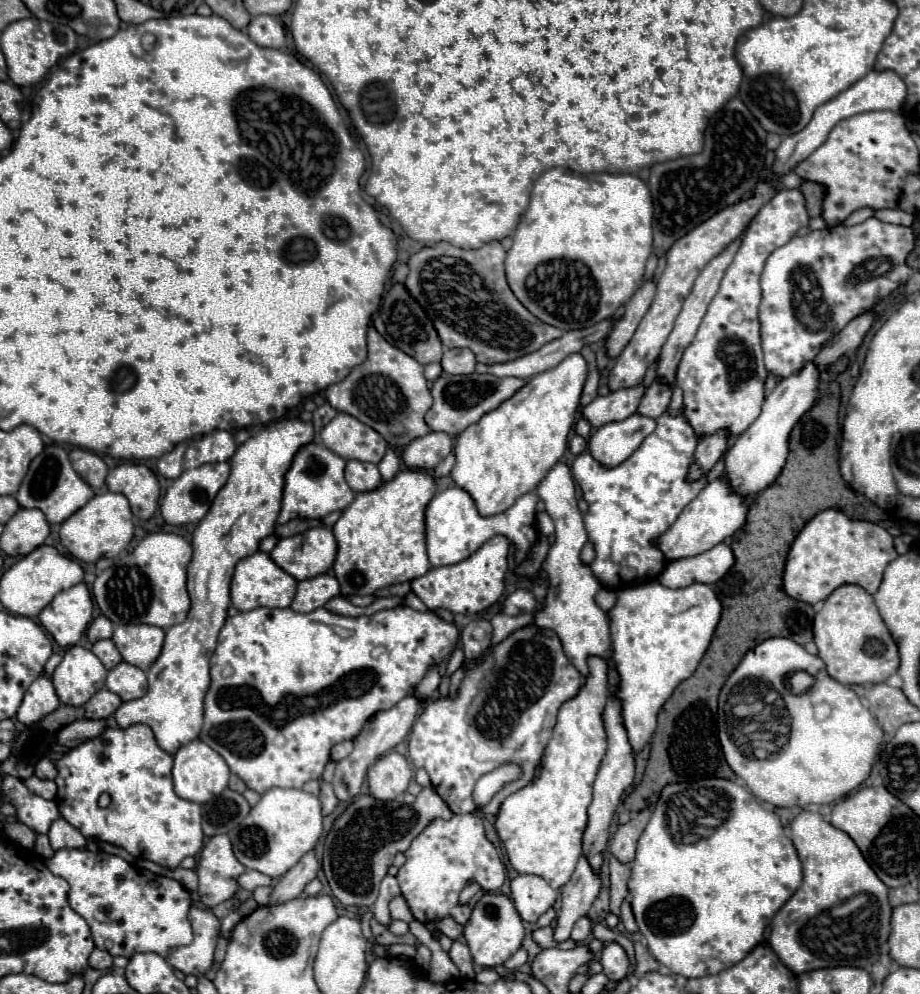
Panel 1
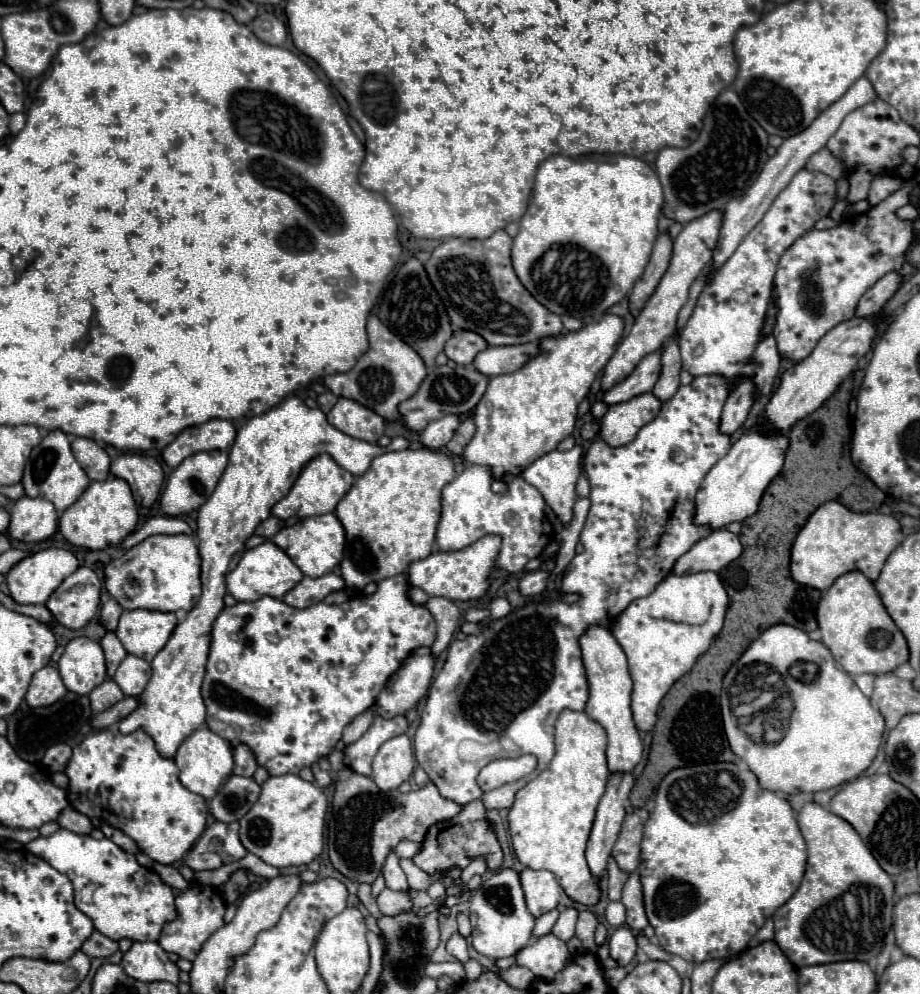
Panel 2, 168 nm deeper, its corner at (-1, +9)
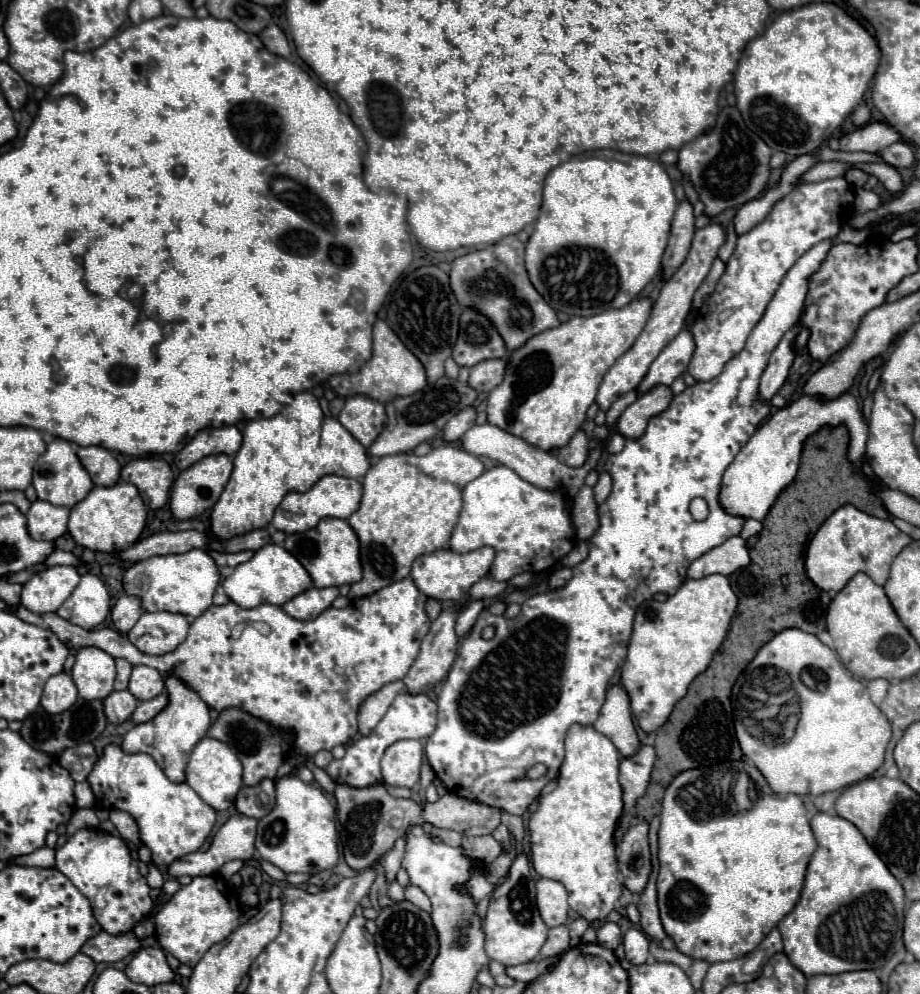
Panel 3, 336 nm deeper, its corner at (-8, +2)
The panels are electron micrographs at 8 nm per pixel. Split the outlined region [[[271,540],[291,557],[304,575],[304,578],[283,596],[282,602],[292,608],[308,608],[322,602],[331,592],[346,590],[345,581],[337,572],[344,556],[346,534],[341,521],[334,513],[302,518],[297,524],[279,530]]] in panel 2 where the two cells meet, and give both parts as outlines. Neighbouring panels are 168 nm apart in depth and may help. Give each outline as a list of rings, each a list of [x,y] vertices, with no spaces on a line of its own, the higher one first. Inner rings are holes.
[[[334,513],[302,518],[297,524],[279,530],[271,540],[291,557],[304,576],[314,578],[337,572],[346,546],[345,529]]]
[[[331,572],[319,578],[304,576],[292,590],[283,596],[282,602],[292,608],[308,608],[322,602],[331,592],[346,590],[345,581],[339,572]]]

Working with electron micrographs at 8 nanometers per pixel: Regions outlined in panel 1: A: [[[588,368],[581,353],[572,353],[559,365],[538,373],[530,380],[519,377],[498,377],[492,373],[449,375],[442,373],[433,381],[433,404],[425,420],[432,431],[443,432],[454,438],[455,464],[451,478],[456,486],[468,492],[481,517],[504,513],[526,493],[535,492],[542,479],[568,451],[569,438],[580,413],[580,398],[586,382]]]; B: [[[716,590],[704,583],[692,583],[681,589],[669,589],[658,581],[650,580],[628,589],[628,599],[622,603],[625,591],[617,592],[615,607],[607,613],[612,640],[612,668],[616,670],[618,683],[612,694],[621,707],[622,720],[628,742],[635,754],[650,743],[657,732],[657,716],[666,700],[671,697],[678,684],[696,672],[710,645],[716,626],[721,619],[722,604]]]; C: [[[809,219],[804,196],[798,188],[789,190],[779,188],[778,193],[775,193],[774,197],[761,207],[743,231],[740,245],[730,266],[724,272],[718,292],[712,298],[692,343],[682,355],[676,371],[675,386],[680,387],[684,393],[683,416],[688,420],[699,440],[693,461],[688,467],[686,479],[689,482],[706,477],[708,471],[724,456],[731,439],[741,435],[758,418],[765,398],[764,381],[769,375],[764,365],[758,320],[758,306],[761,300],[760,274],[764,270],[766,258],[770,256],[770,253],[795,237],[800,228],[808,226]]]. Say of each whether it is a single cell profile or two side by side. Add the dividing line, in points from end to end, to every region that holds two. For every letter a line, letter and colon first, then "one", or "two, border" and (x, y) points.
A: two, border (527, 380), (509, 398), (464, 428), (454, 438)
B: one
C: two, border (730, 439), (721, 431), (718, 431), (699, 440)

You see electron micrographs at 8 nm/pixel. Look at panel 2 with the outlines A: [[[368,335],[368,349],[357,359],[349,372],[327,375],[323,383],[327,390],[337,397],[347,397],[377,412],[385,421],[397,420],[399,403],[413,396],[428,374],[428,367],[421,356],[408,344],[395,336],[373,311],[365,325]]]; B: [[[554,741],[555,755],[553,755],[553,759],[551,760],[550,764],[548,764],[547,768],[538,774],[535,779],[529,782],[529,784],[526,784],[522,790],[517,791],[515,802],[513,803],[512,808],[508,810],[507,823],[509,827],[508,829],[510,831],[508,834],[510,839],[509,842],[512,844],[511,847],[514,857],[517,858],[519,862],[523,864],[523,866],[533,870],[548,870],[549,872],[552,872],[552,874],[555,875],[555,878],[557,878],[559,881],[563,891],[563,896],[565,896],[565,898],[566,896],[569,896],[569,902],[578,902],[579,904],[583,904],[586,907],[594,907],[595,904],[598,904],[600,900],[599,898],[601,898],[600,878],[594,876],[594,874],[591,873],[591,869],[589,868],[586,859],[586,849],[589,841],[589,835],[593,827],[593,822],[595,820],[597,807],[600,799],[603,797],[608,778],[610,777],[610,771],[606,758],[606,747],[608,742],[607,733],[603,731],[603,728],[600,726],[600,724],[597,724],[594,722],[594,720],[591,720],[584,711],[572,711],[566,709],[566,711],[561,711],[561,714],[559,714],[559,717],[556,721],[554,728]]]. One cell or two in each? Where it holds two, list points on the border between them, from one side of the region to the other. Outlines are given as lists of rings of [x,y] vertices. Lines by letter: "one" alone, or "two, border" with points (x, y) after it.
A: one
B: one

